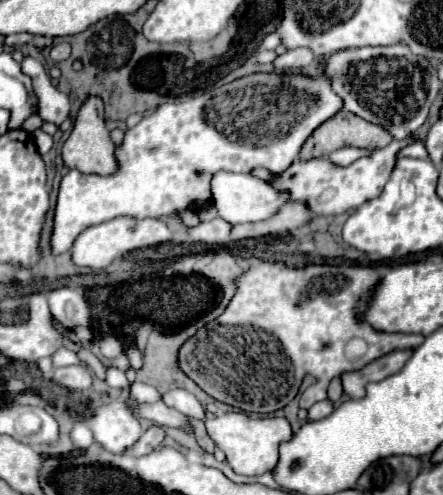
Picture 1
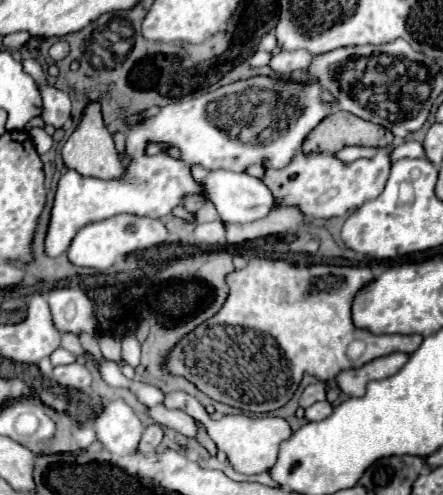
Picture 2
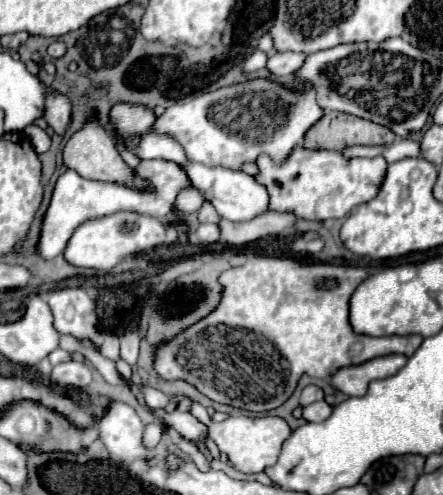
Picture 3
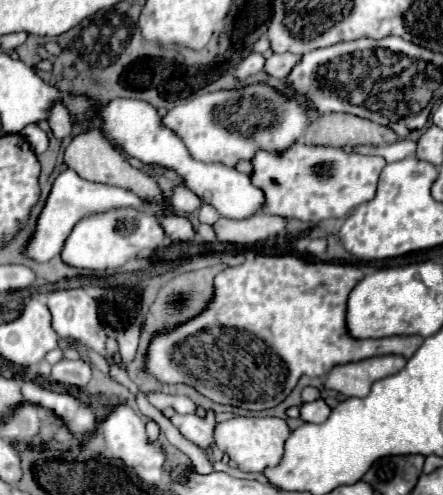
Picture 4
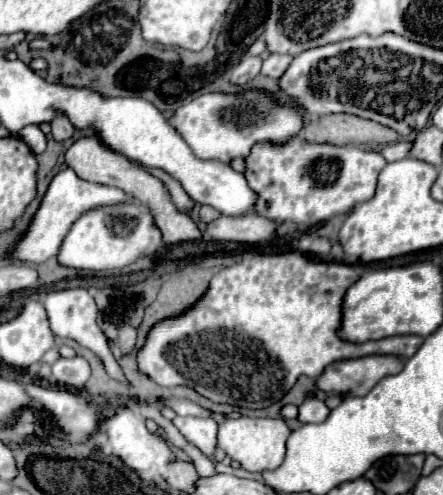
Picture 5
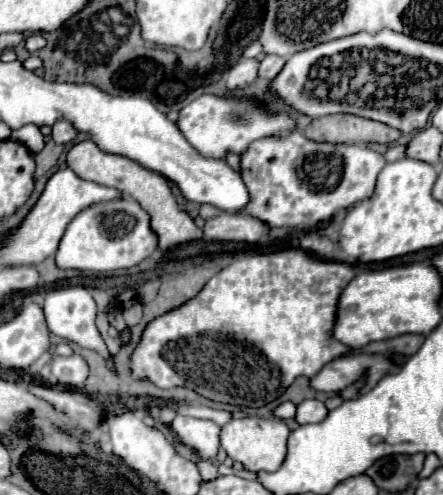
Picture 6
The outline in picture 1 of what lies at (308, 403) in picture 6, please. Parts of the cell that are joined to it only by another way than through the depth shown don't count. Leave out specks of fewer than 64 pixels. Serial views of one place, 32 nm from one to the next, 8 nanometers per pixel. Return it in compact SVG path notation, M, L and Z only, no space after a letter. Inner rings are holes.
M330 400L316 402L316 404L308 410L308 420L322 420L322 418L326 418L332 410L334 410L334 402L330 402Z

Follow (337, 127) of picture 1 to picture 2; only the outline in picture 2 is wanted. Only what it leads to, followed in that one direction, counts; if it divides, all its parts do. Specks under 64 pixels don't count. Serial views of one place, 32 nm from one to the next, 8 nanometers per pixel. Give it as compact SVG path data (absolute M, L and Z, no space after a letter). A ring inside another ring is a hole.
M336 110L308 134L302 144L302 154L332 154L344 146L384 148L392 142L394 136L386 128L362 120L350 112Z

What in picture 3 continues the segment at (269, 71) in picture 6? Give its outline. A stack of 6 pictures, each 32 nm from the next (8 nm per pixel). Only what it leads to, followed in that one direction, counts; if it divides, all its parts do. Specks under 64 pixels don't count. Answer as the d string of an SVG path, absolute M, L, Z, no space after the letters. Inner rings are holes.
M278 52L274 56L270 56L268 60L268 70L282 82L294 82L296 80L296 72L302 68L302 64L306 62L308 54L306 52Z

